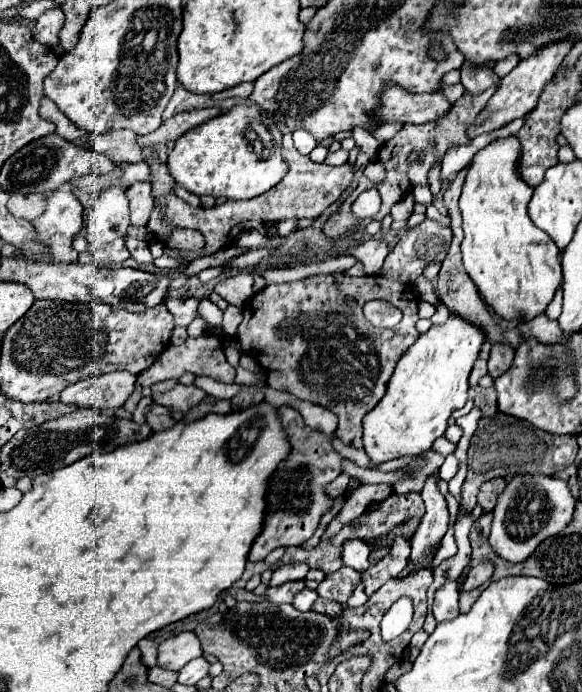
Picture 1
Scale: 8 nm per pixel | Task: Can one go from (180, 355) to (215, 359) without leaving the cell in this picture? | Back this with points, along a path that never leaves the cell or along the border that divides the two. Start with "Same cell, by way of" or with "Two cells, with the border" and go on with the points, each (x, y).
Same cell, by way of (198, 362)

